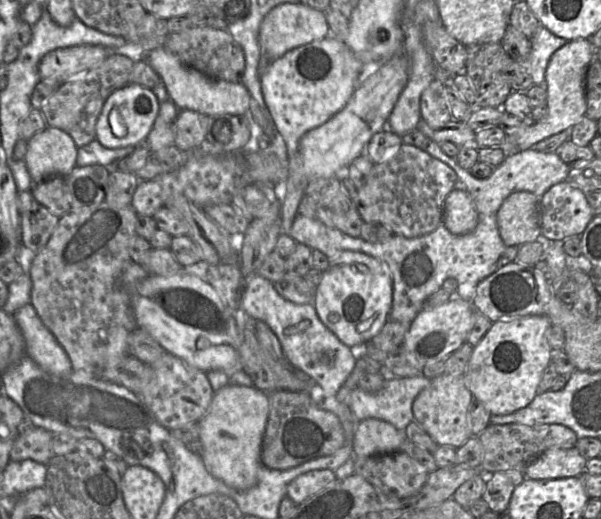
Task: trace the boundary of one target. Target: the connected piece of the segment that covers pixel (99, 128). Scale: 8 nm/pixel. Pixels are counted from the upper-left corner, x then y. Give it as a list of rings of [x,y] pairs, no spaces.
[[[127,84],[106,99],[96,122],[95,140],[108,149],[135,147],[145,141],[158,111],[159,103],[151,89]]]

